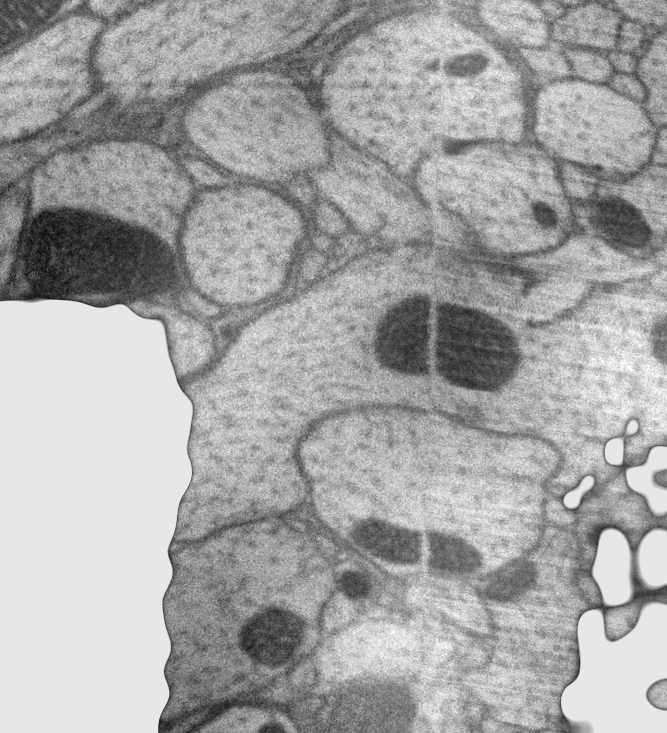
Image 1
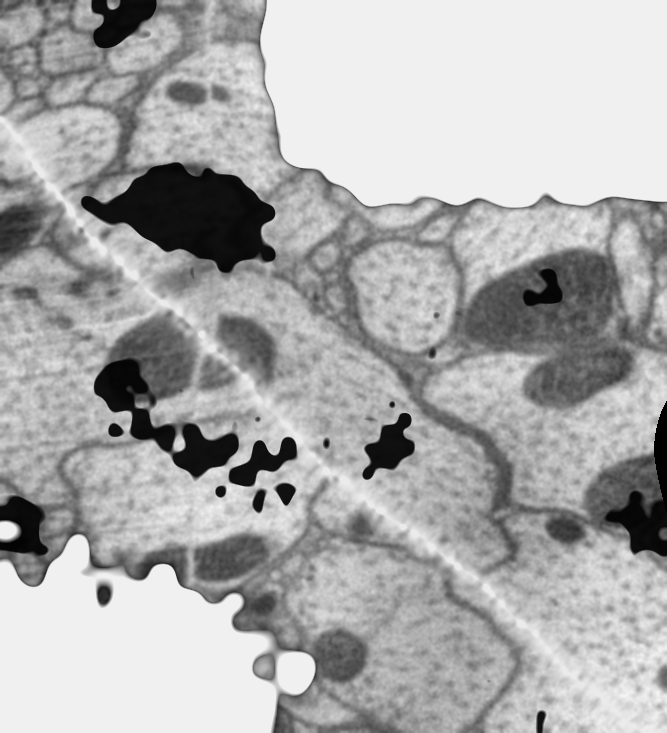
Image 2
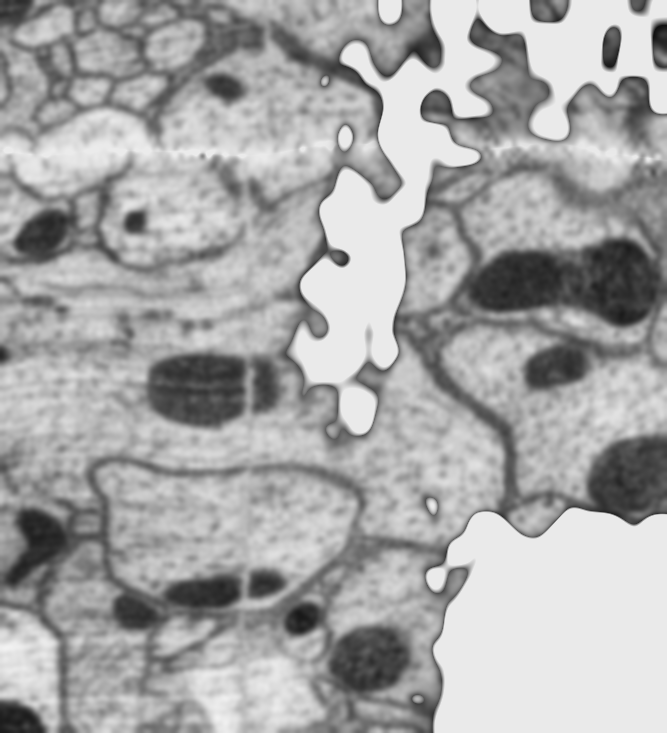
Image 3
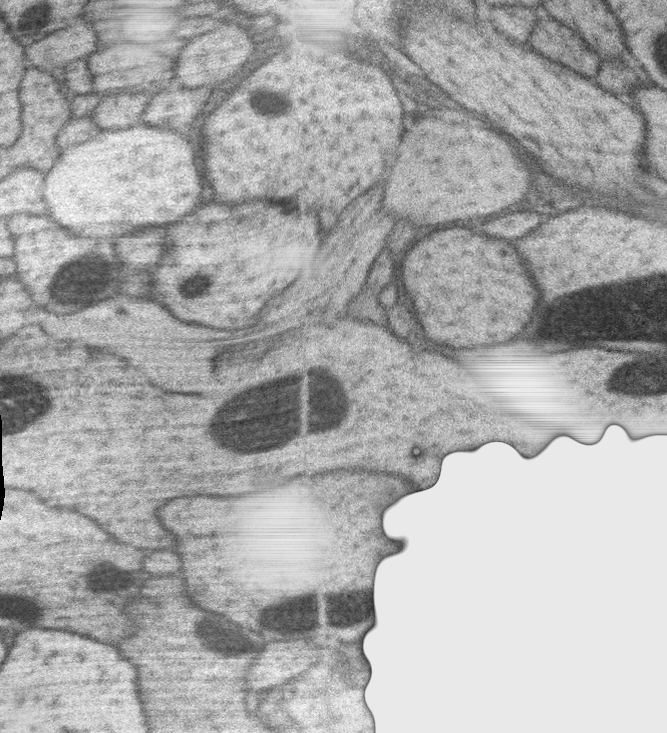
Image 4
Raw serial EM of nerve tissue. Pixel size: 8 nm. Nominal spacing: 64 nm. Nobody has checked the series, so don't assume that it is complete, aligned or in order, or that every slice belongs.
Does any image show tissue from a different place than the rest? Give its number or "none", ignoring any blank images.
none

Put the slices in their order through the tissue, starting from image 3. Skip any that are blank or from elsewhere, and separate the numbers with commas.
3, 4, 1, 2

